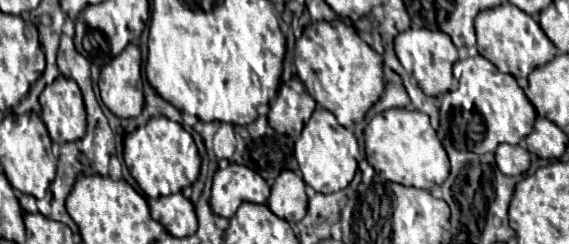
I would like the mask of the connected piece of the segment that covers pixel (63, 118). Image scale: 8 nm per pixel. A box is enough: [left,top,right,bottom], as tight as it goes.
[40,74,86,144]

